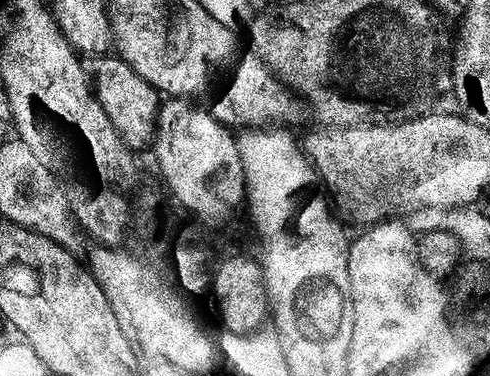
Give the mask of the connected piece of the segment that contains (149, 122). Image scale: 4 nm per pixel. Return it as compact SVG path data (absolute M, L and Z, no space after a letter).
M112 53L87 55L82 60L83 73L87 76L93 95L110 118L115 131L129 150L138 151L155 136L156 115L159 111L160 95L156 88L139 77L124 59Z

